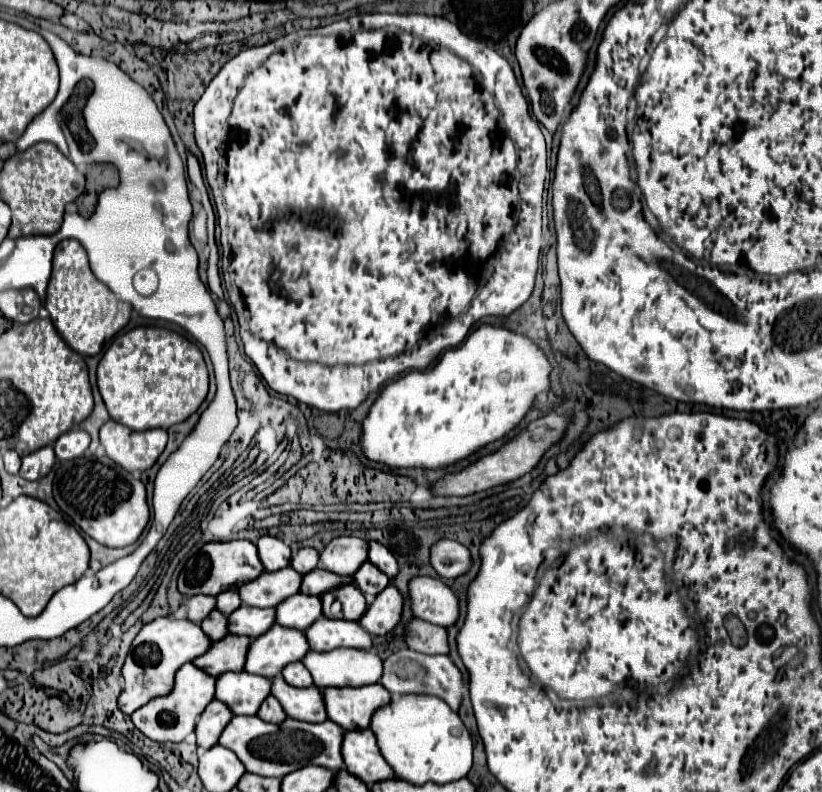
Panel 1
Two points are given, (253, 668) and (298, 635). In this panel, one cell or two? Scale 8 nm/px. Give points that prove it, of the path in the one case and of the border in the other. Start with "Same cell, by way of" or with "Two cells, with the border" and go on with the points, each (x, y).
Same cell, by way of (257, 664), (277, 658)

